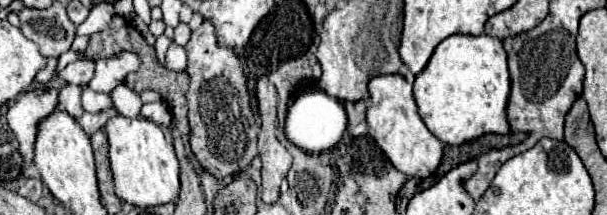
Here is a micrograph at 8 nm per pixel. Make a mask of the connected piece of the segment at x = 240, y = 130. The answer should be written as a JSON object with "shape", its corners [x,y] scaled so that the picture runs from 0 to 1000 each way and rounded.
{"shape":[[[334,98],[334,116],[315,153],[308,228],[308,340],[315,358],[315,395],[308,423],[308,488],[311,488],[311,581],[315,581],[315,702],[331,758],[331,777],[348,805],[354,833],[384,833],[397,795],[404,795],[414,749],[423,730],[423,619],[427,591],[420,581],[417,516],[410,498],[410,428],[400,321],[387,247],[374,219],[361,219],[354,181],[351,116]]]}

